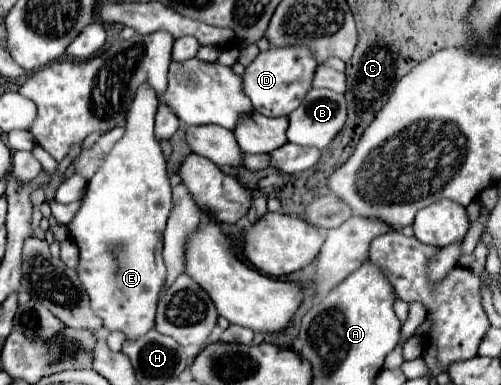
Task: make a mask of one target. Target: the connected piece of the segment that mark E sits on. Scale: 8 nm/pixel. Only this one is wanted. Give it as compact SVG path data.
M142 85L142 89L138 89L128 109L126 135L114 145L94 177L88 181L88 189L82 197L80 209L68 223L70 239L80 249L76 273L90 299L90 307L104 321L106 331L122 331L128 341L134 341L154 329L158 297L166 283L166 267L162 261L162 233L172 209L172 187L160 143L154 137L154 115L158 103L158 95L148 85Z

